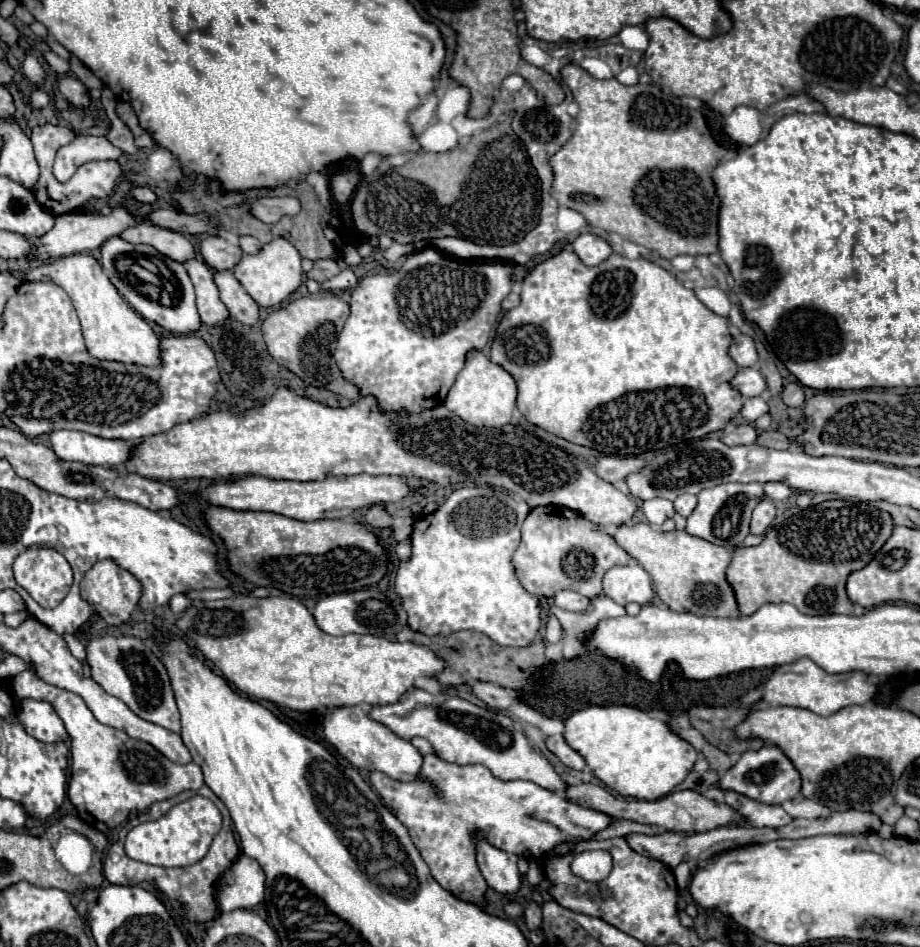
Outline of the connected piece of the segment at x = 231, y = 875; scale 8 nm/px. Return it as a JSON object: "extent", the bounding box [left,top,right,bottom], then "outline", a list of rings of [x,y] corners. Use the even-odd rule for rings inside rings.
{"extent":[216,854,266,912],"outline":[[[240,854],[218,880],[216,902],[220,912],[254,908],[260,904],[264,900],[264,880],[266,874],[260,864],[254,858]]]}

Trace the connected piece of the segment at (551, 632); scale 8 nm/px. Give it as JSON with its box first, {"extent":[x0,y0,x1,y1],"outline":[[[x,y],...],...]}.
{"extent":[546,616,562,644],"outline":[[[548,616],[548,622],[546,622],[546,640],[550,644],[556,644],[560,638],[562,638],[560,622],[556,620],[556,616]]]}

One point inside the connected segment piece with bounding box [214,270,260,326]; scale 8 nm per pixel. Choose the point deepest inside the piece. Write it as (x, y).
(242, 307)

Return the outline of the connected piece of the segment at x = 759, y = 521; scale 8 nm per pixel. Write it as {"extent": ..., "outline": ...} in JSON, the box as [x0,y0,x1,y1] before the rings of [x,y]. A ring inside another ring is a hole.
{"extent":[750,498,776,536],"outline":[[[764,498],[764,500],[754,508],[754,512],[752,512],[750,532],[752,532],[752,534],[758,534],[758,536],[764,534],[766,528],[772,524],[774,516],[776,516],[776,508],[774,508],[774,504],[772,504],[770,500]]]}

